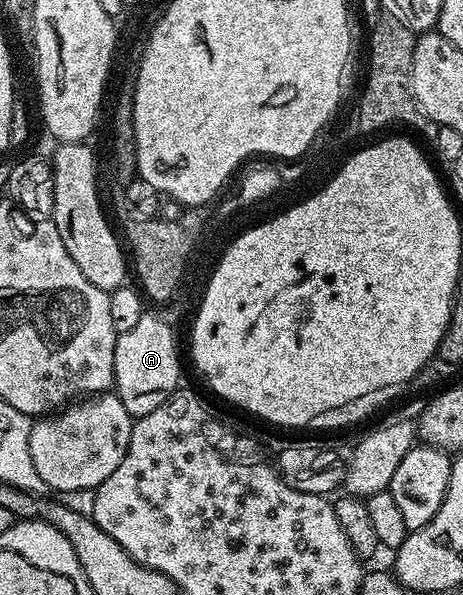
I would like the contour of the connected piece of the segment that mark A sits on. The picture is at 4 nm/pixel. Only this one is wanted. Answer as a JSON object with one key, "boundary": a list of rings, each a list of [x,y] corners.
{"boundary":[[[145,313],[142,321],[138,321],[138,325],[134,325],[134,329],[116,337],[116,344],[114,345],[114,377],[116,378],[114,393],[134,417],[154,413],[154,409],[158,409],[162,404],[167,403],[173,395],[177,394],[179,387],[176,386],[180,383],[182,355],[177,349],[172,348],[171,335],[169,335],[171,329],[173,327],[159,314]]]}

